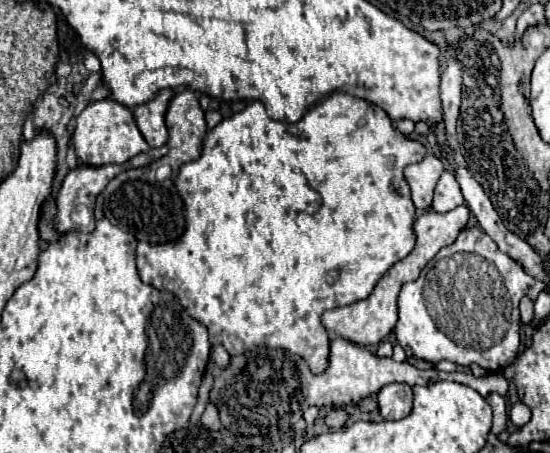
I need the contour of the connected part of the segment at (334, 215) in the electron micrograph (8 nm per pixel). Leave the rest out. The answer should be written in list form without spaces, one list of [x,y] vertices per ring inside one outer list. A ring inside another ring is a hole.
[[[333,93],[323,103],[315,105],[301,121],[297,123],[281,123],[269,119],[265,113],[263,103],[253,101],[249,103],[241,113],[223,119],[219,125],[207,131],[203,141],[203,153],[197,161],[185,163],[177,175],[177,189],[179,195],[183,195],[185,203],[185,215],[187,215],[187,231],[183,233],[183,239],[179,243],[171,243],[171,247],[151,247],[149,243],[137,245],[137,269],[145,283],[151,283],[159,289],[167,289],[175,293],[175,297],[187,307],[189,315],[199,319],[209,329],[209,341],[211,345],[225,345],[225,349],[231,355],[239,355],[245,349],[253,349],[257,345],[273,347],[273,349],[285,349],[291,351],[307,361],[311,371],[319,373],[327,369],[327,357],[329,357],[329,335],[327,329],[321,323],[321,313],[327,309],[351,305],[355,301],[367,299],[375,287],[375,283],[383,277],[383,273],[407,257],[415,247],[415,207],[411,201],[409,185],[405,181],[403,169],[411,163],[423,161],[427,155],[427,149],[423,143],[405,137],[397,131],[389,115],[359,97],[347,95],[347,93]]]

